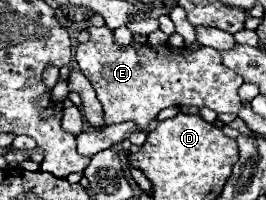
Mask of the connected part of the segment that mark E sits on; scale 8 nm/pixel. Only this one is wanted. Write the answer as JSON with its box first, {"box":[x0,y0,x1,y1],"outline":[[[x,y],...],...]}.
{"box":[76,26,244,128],"outline":[[[88,26],[86,30],[90,32],[90,38],[88,42],[78,44],[76,64],[94,86],[96,96],[104,108],[106,124],[132,120],[138,124],[138,128],[142,128],[168,106],[206,106],[218,114],[238,114],[238,88],[244,80],[240,74],[224,68],[218,50],[172,48],[170,44],[142,44],[140,48],[120,46],[114,42],[112,30],[106,26]]]}

